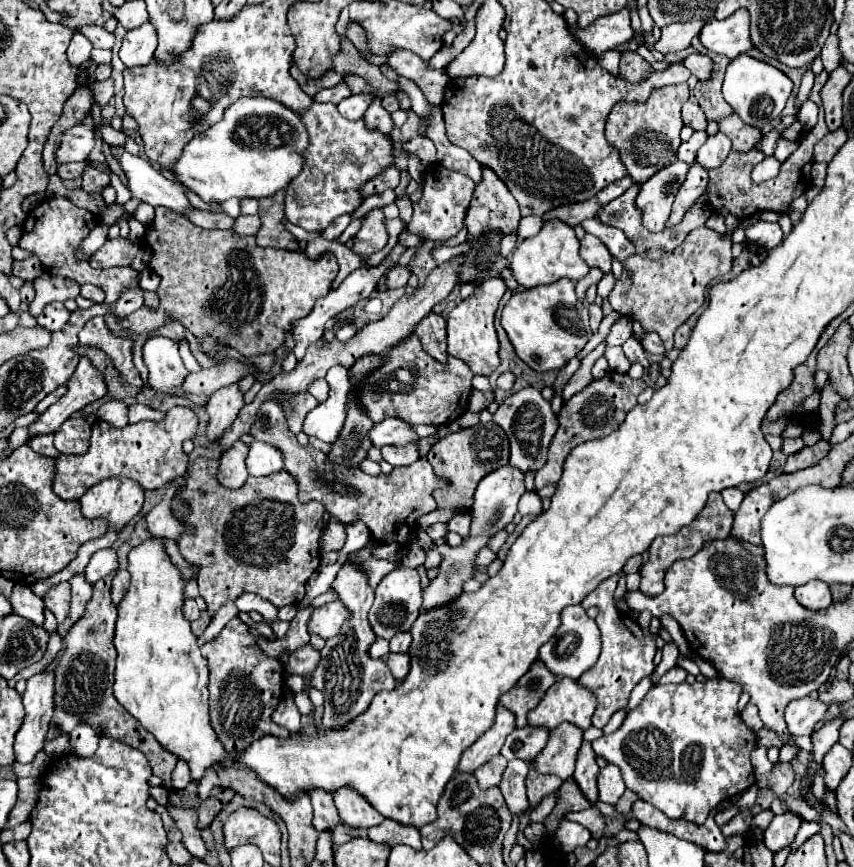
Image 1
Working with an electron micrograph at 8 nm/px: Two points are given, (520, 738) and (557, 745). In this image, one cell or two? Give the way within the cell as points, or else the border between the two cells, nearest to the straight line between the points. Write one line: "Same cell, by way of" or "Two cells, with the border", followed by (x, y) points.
Two cells, with the border (534, 760), (535, 757), (537, 757), (537, 755), (539, 755), (539, 753), (545, 748), (545, 745), (547, 744), (547, 741), (550, 737), (550, 730)

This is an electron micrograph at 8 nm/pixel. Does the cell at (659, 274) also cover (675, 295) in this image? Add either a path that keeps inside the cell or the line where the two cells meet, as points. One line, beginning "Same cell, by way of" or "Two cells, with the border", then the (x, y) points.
Same cell, by way of (666, 287)

